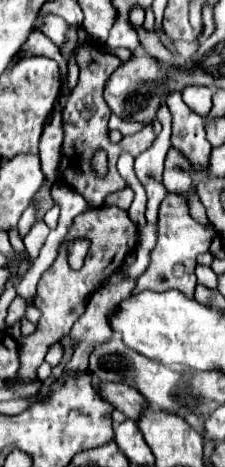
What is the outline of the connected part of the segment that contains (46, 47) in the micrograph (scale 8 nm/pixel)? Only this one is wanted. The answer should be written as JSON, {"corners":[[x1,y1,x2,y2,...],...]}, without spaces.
{"corners":[[33,32,33,34,27,38,27,42,25,42,23,48,27,48,27,52,35,52,35,54,53,58,53,60,57,62,59,68,61,68,61,76,63,76,63,82,65,82,65,76,67,76,67,60,63,58,61,48,59,48,57,44,53,44,45,34]]}

